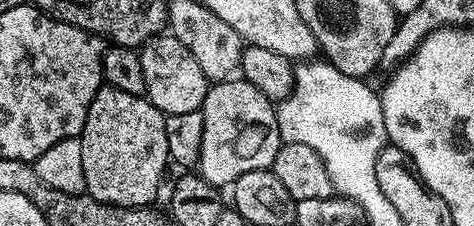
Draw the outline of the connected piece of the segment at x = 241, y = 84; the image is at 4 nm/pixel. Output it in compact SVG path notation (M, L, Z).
M226 78L210 83L200 109L201 153L196 167L202 180L221 190L232 186L251 170L272 169L275 154L281 149L277 109L255 86L244 78Z

